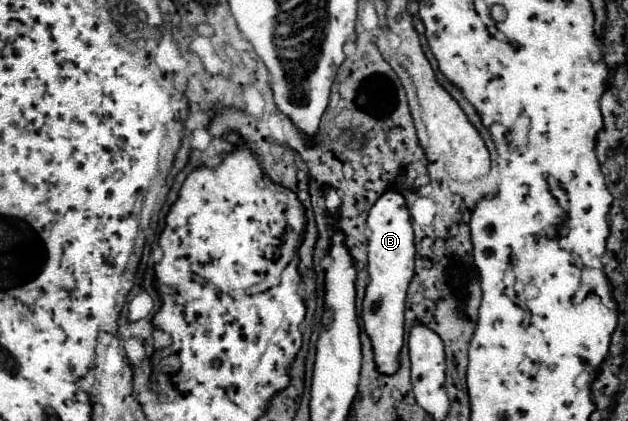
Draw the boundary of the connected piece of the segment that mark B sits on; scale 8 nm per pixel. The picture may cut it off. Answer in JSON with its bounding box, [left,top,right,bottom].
[362,191,414,375]

